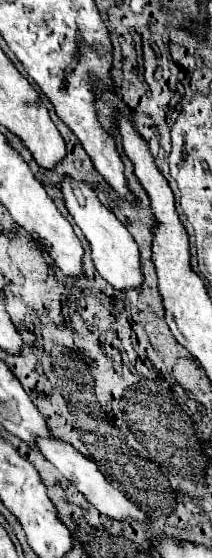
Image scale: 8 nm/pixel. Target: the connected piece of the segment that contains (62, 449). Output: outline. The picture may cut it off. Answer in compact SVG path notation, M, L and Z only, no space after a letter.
M54 435L50 437L36 437L36 447L38 451L42 451L42 455L80 491L86 495L86 499L100 509L100 513L106 513L112 519L134 519L134 521L144 521L146 515L144 511L140 511L132 501L128 501L116 487L112 487L106 477L100 473L100 469L96 467L94 461L90 461L88 457L84 457L82 453L78 453L68 441L62 441Z

